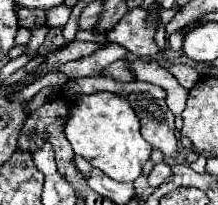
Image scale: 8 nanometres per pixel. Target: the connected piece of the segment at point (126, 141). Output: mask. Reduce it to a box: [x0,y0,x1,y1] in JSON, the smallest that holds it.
[65,93,151,183]

